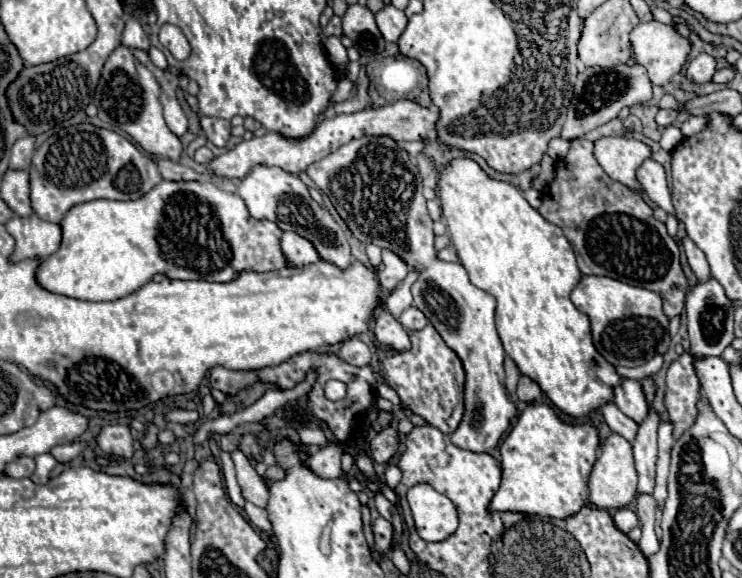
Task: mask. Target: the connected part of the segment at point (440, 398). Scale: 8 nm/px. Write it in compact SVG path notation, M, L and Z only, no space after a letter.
M426 325L420 331L408 331L412 347L396 353L390 345L384 347L384 381L390 385L416 415L424 417L432 427L442 433L454 433L464 415L464 369L458 355L444 343L440 333Z

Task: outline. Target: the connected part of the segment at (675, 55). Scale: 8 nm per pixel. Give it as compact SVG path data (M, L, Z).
M658 21L638 23L634 27L634 31L630 33L630 43L632 43L636 61L646 67L650 81L658 87L668 85L682 71L682 67L688 59L688 53L692 49L690 41L686 37L682 37L674 25L666 25L666 23L658 23Z

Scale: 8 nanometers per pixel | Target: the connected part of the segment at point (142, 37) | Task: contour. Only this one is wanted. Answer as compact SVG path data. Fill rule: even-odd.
M136 19L126 21L126 29L124 29L121 43L130 47L130 49L144 49L144 51L150 49L150 39L148 39L146 31L142 29L142 25Z

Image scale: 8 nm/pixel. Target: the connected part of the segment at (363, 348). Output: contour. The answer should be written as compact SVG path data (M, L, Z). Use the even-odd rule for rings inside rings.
M352 337L352 339L342 343L340 357L354 367L366 367L372 359L372 351L364 341L360 341L358 337Z

